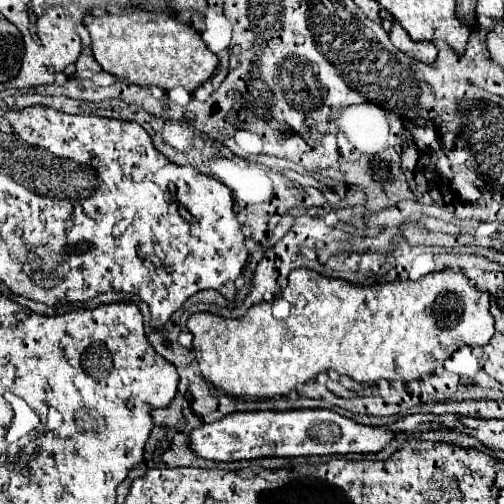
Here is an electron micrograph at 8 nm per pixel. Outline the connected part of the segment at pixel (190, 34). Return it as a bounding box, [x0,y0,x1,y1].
[86,6,218,92]

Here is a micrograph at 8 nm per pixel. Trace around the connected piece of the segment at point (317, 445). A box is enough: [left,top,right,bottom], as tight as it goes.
[192,408,390,462]

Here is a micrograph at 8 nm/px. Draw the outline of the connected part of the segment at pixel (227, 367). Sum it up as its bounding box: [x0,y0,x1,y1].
[186,268,494,398]

